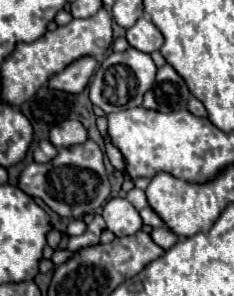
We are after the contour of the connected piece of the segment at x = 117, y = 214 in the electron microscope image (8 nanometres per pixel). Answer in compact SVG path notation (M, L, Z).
M122 197L110 199L104 205L102 217L108 225L108 229L116 235L116 237L126 237L126 235L134 235L142 229L142 217L140 213L132 207L132 203L128 203Z

